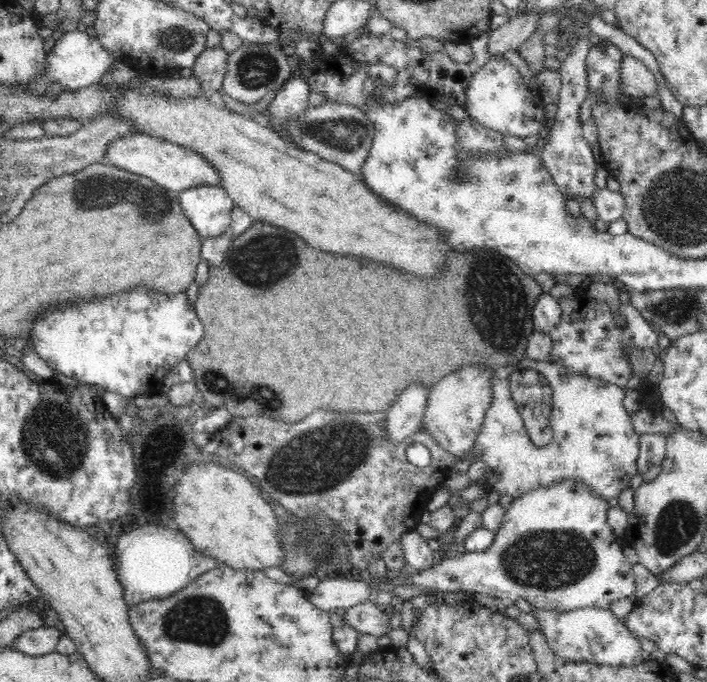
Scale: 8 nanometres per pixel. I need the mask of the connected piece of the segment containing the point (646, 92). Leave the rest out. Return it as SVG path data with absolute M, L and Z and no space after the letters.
M624 55L622 58L620 94L624 97L633 97L635 100L641 100L646 96L648 98L659 97L658 84L656 84L654 75L642 61L632 55Z

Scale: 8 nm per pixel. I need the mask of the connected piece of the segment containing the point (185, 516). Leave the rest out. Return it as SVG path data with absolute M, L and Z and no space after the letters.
M214 460L212 463L195 463L191 465L179 481L176 488L176 510L174 522L180 524L180 530L201 554L216 558L234 570L266 570L282 567L284 549L280 541L281 528L272 504L260 494L255 482L246 474L238 473L233 466Z

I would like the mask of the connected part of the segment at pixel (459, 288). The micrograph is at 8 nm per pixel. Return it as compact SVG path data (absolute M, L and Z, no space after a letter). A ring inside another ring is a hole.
M262 221L252 222L250 228L234 238L222 264L209 267L209 277L197 292L194 307L203 323L204 334L196 348L188 352L185 360L192 367L193 380L197 384L199 393L208 404L213 406L212 408L226 408L234 417L266 415L276 420L296 424L316 410L384 412L394 404L394 401L408 386L412 386L416 382L420 382L424 386L432 386L444 376L448 376L468 364L479 364L479 366L495 369L510 364L514 365L522 358L526 358L528 338L534 332L532 308L534 308L538 296L543 293L540 284L534 282L530 276L526 276L524 270L520 270L520 268L524 268L523 266L511 258L492 252L492 249L480 250L476 254L468 254L468 251L462 253L452 251L446 257L444 266L446 266L444 268L446 272L442 272L438 278L420 280L412 274L402 274L394 268L380 266L370 260L336 256L336 254L316 250L316 248L308 246L300 236L284 230L284 227L276 228L276 226ZM318 276L320 276L320 292L314 292L314 278L318 278Z

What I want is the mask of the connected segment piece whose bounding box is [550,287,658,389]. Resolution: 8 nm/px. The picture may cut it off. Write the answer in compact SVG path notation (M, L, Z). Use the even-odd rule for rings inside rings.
M585 287L576 288L573 295L570 293L567 297L560 297L559 302L562 318L550 330L553 340L551 360L561 364L572 374L581 374L590 379L600 378L624 389L633 377L633 372L620 347L626 344L634 348L652 349L658 342L658 331L629 301L620 303L618 312L626 319L626 327L618 327L608 302L588 297Z

